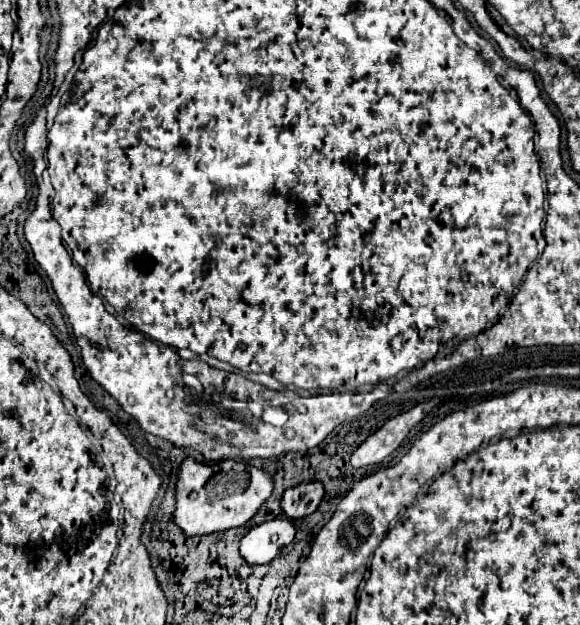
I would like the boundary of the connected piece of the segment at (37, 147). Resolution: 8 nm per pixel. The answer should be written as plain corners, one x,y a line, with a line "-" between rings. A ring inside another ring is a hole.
40,110
32,124
26,128
24,136
24,152
34,162
33,173
38,181
42,181
42,173
46,170
46,112

